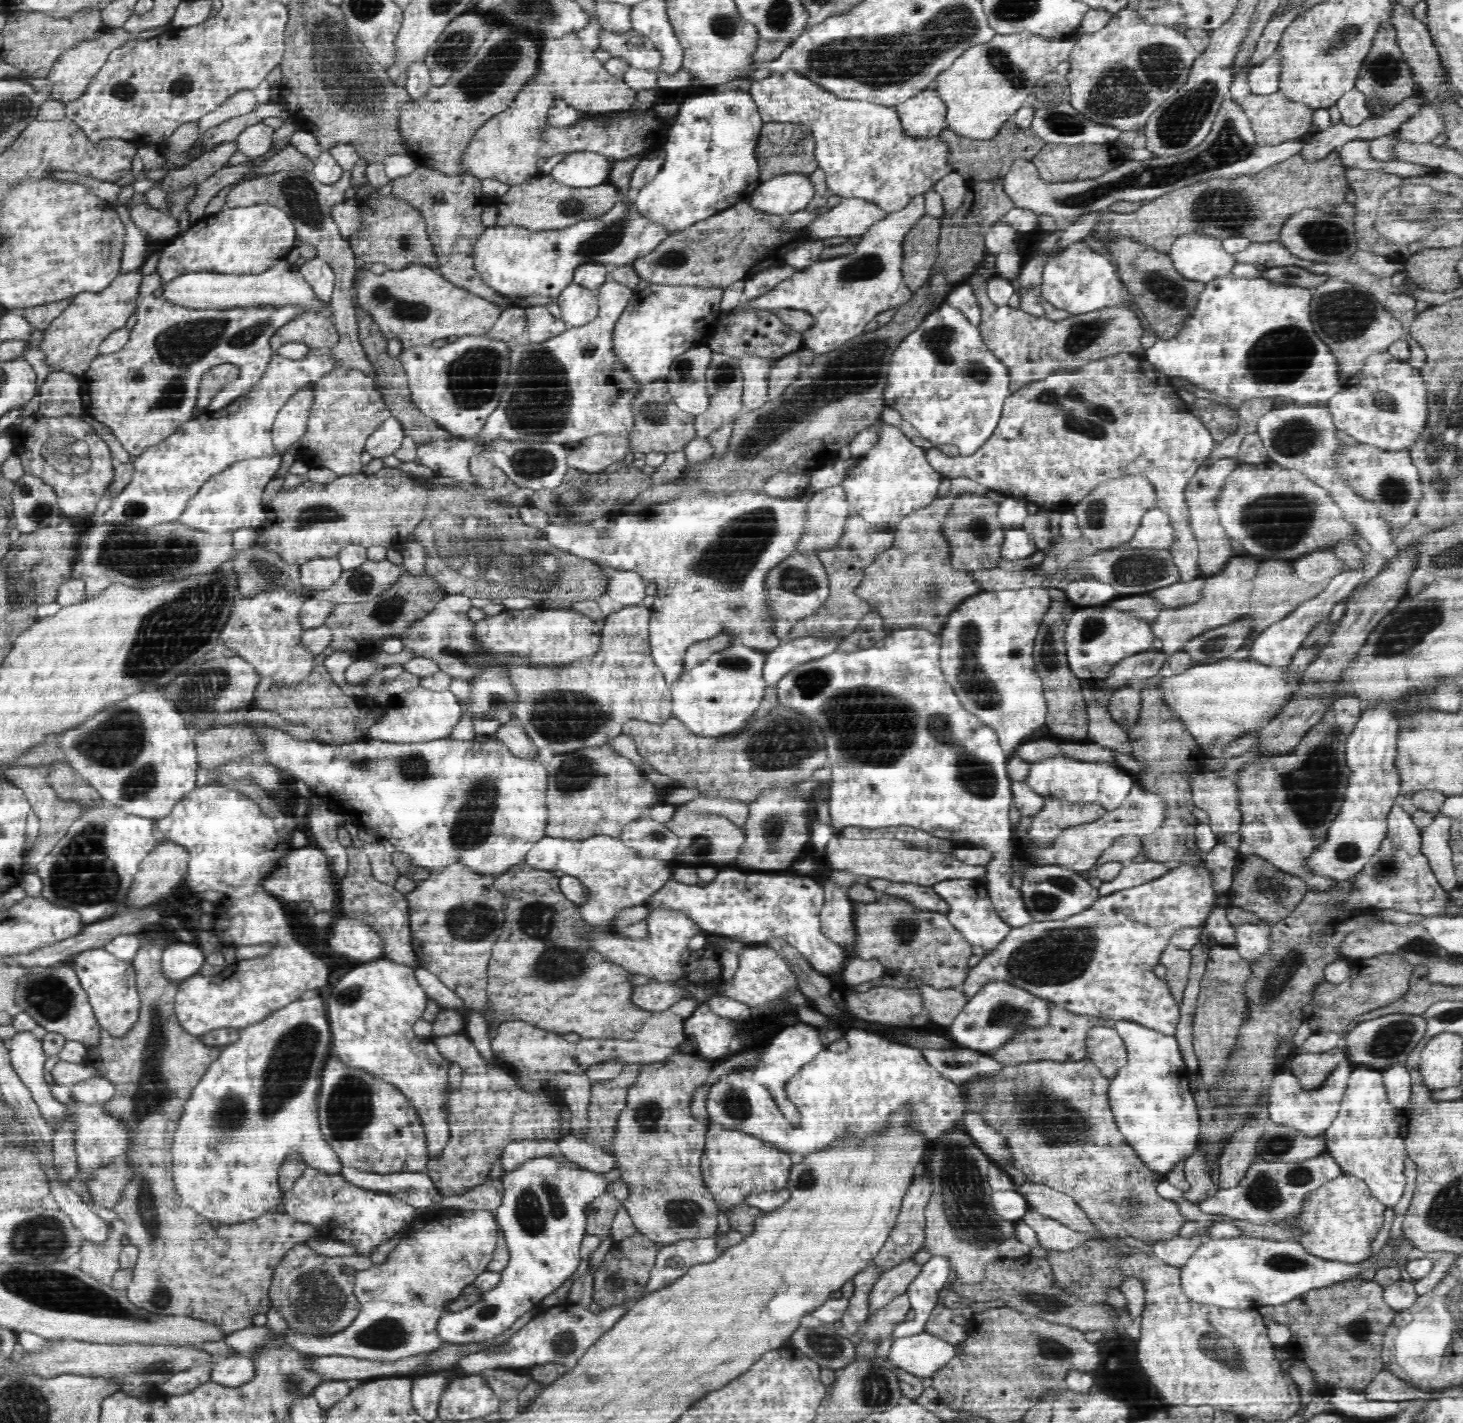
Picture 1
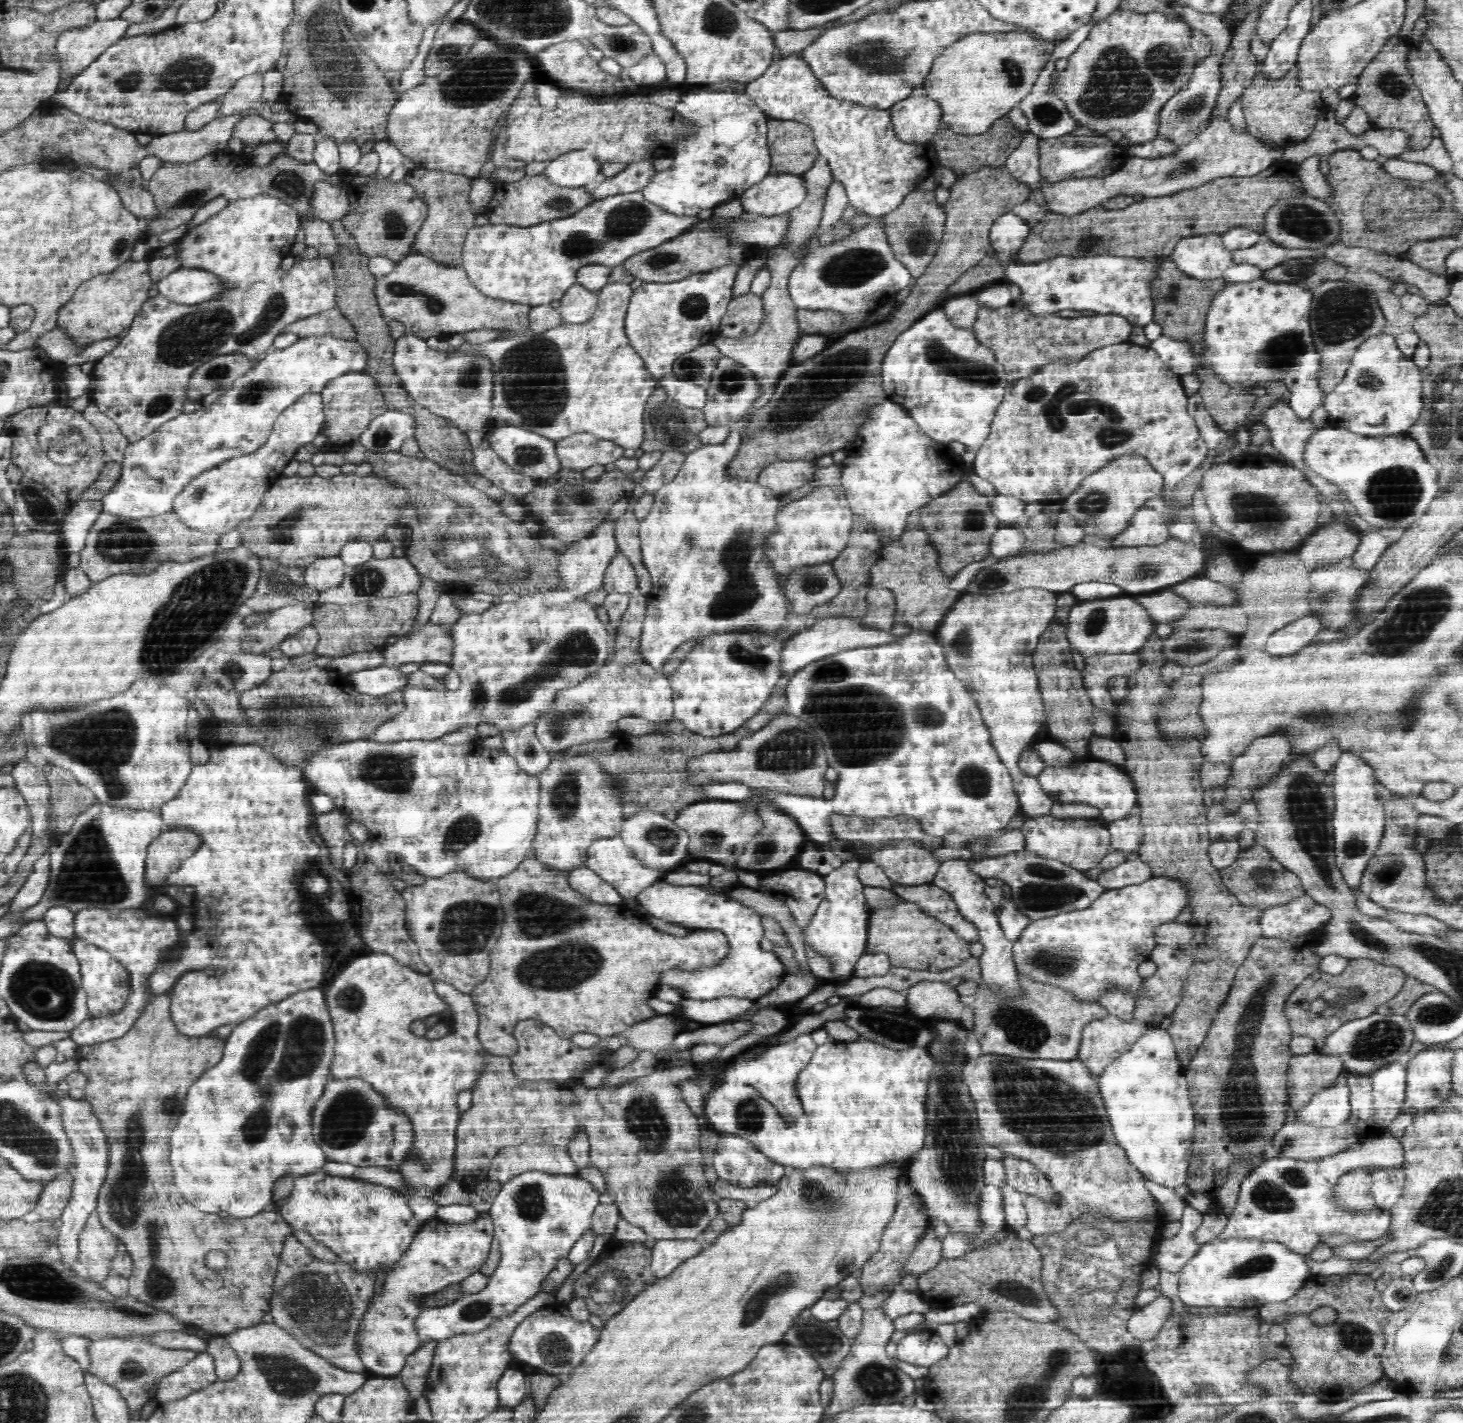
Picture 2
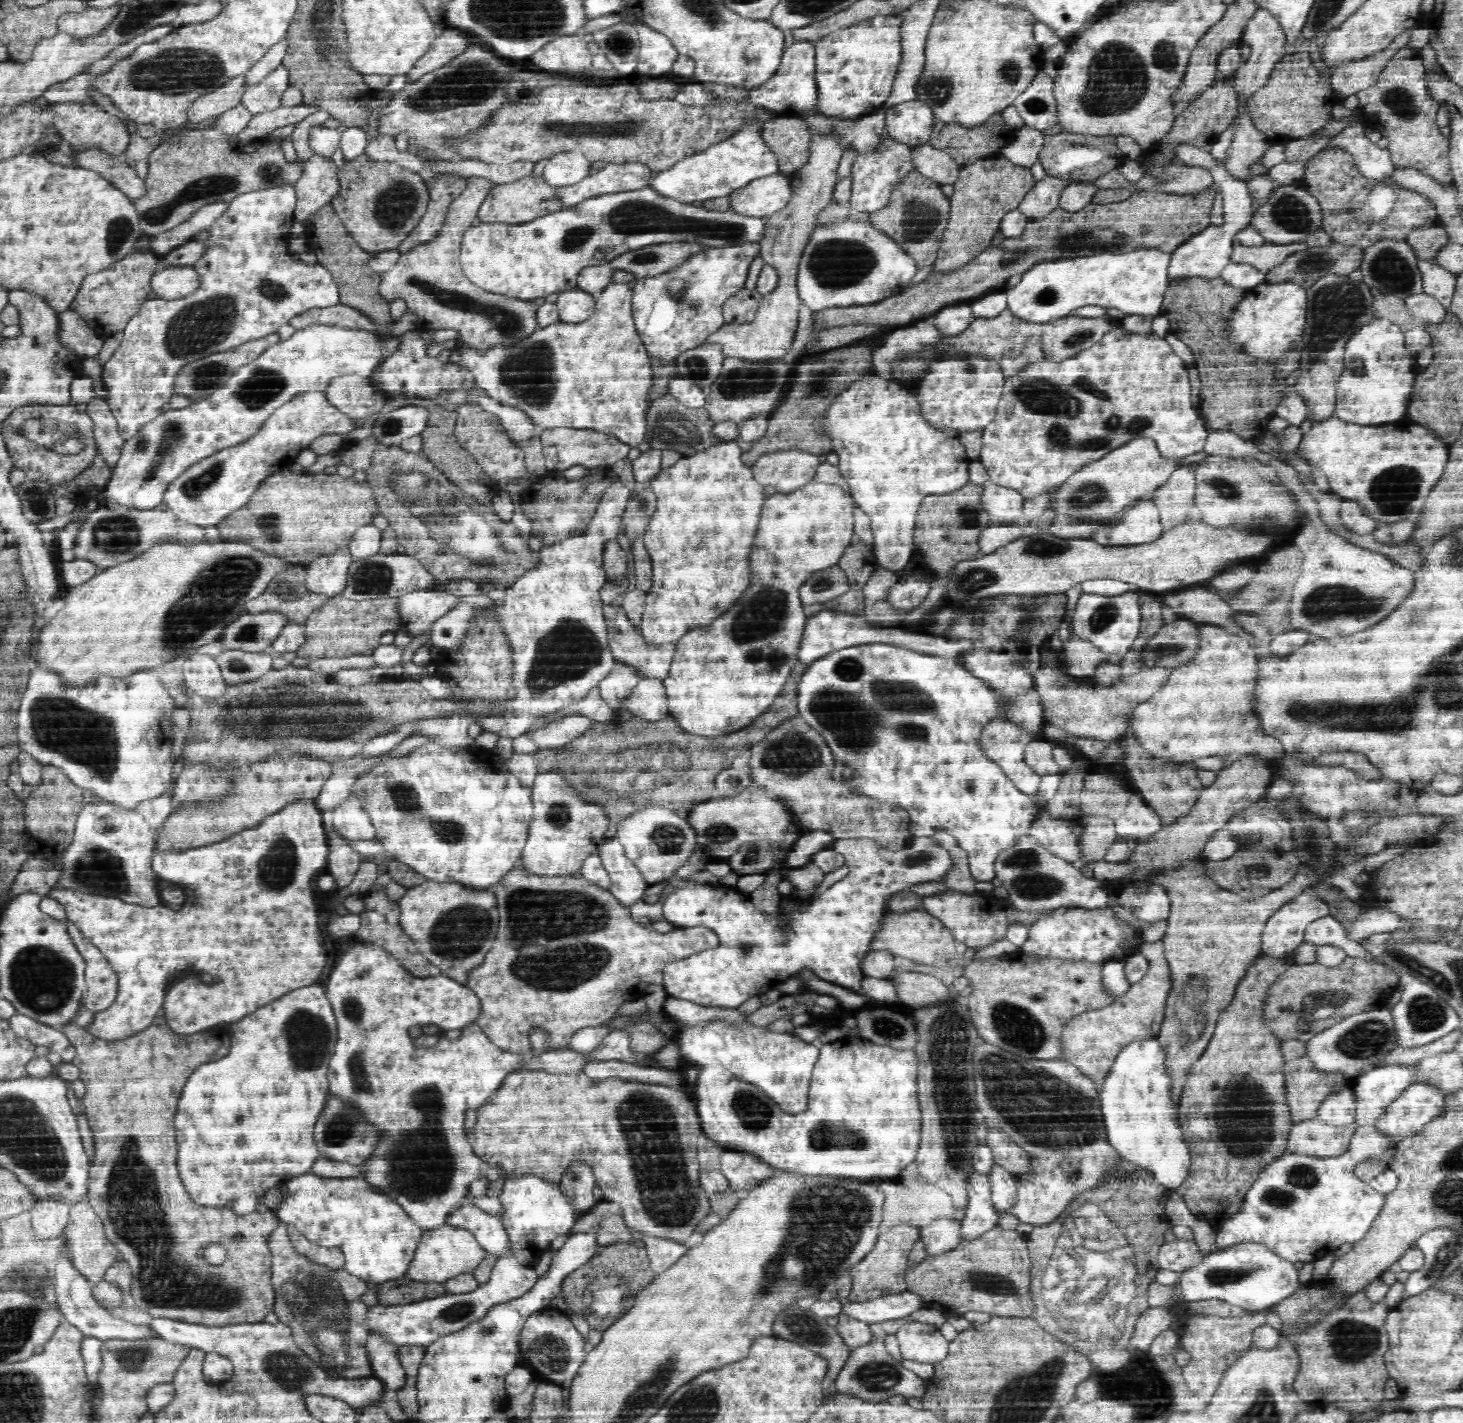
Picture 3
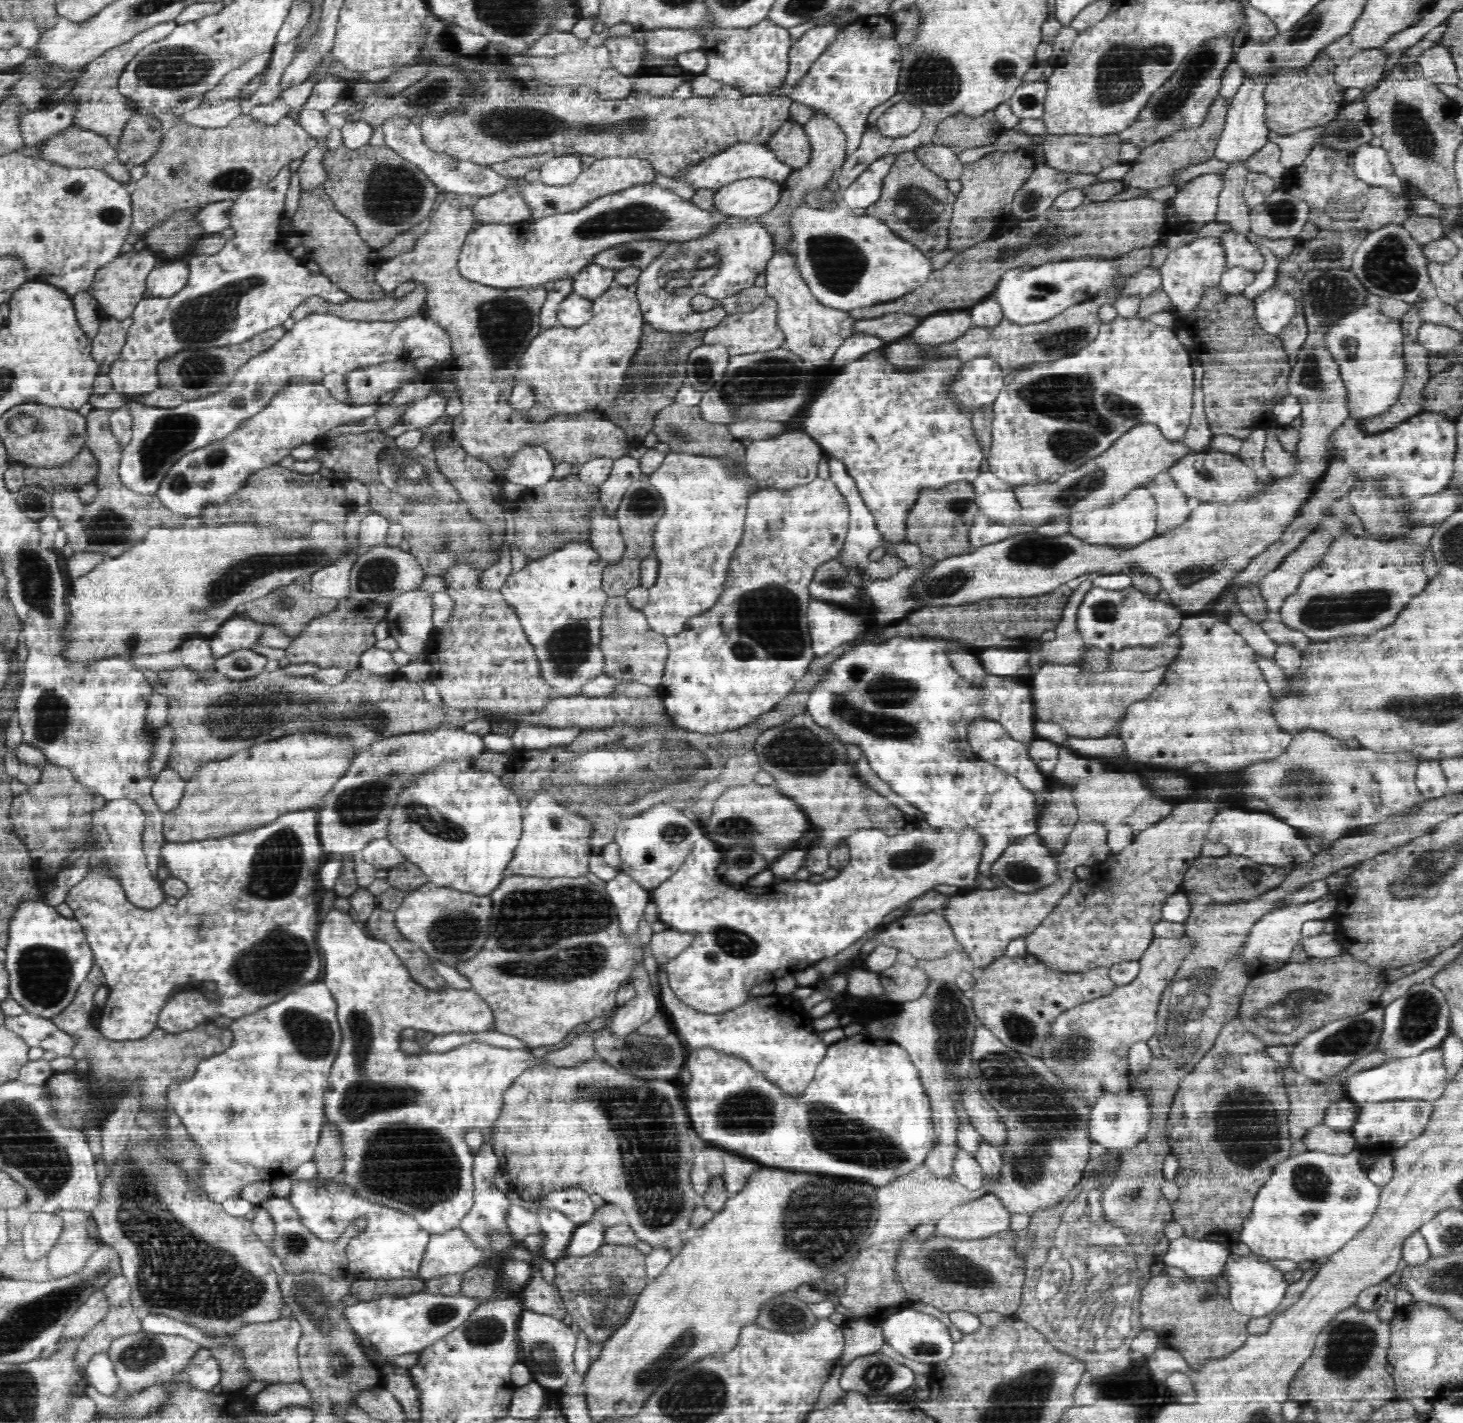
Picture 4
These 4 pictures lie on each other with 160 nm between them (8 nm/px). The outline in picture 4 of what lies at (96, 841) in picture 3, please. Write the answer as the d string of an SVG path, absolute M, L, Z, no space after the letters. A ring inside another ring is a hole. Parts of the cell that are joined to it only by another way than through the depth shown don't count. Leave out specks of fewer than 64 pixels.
M168 768L162 770L153 784L153 797L157 805L164 811L176 808L184 796L186 782L179 772ZM128 796L116 798L116 800L107 801L104 808L96 812L93 820L93 830L91 834L97 836L96 854L105 854L113 858L117 864L119 879L126 891L128 900L135 906L145 911L156 908L164 903L167 894L157 878L152 876L147 867L146 857L142 850L142 831L145 826L145 814L140 804Z

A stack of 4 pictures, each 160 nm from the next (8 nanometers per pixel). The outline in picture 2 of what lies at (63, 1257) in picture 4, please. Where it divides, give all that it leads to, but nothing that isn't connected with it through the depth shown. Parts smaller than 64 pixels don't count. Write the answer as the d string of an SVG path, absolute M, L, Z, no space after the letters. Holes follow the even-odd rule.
M95 1210L90 1212L78 1234L79 1261L100 1284L110 1274L112 1259L119 1254L118 1239L106 1231Z

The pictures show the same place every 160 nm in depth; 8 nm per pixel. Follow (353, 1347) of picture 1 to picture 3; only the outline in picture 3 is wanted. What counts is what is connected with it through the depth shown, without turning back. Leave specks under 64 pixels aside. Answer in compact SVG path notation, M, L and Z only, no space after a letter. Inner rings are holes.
M450 1224L431 1231L425 1230L415 1257L406 1276L416 1281L442 1283L453 1276L471 1273L486 1258L487 1252L481 1247L472 1232ZM368 1336L367 1347L374 1376L384 1383L386 1390L394 1394L405 1390L407 1387L405 1368L396 1359L394 1346L382 1342L382 1339Z

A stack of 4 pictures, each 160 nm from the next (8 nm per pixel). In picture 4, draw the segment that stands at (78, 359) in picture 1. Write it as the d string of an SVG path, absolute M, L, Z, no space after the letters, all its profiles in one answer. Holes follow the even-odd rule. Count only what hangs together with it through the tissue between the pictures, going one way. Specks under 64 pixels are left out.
M146 248L141 251L121 253L105 267L99 267L94 282L89 286L89 291L96 297L103 313L111 314L118 320L135 310L138 301L142 299L146 289L146 280L149 272L159 265L158 258Z

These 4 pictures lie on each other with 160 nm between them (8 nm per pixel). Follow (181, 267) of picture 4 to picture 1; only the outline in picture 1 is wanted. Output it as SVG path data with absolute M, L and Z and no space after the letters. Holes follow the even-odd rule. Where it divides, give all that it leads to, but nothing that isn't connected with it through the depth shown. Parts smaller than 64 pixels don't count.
M287 258L278 261L261 275L225 275L216 272L185 272L176 277L166 278L161 284L163 297L174 304L196 309L226 309L242 304L310 304L314 300L311 288L299 271L299 262L290 262Z

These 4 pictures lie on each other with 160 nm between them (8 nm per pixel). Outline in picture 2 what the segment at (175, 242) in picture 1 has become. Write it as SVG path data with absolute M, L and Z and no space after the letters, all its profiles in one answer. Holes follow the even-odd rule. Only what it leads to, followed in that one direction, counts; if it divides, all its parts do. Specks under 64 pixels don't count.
M262 193L231 201L204 224L187 229L179 241L178 255L183 266L214 275L214 279L218 279L218 292L214 292L210 300L198 304L178 304L162 296L150 297L135 316L128 333L96 362L96 368L90 374L90 398L118 425L130 443L142 439L182 412L187 399L186 380L198 364L230 352L250 352L250 356L264 358L266 350L272 348L274 338L289 324L336 307L336 279L328 259L320 256L312 260L296 260L290 268L284 267L285 256L295 244L298 229L302 226L300 218L297 208L285 199Z

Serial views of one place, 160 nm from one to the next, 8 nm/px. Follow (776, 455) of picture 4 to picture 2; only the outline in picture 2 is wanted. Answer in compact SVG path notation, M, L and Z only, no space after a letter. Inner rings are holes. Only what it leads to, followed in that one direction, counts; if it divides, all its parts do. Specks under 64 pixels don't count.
M814 459L777 460L762 468L756 482L781 496L810 483L817 468Z

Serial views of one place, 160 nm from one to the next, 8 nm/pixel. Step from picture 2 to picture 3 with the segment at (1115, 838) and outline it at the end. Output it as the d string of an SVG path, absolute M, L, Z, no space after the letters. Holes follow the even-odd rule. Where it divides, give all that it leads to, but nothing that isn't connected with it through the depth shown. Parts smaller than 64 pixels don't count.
M1134 792L1122 816L1115 820L1115 829L1118 835L1140 842L1146 840L1148 834L1160 830L1163 820L1164 816L1157 808L1152 808L1138 792Z

